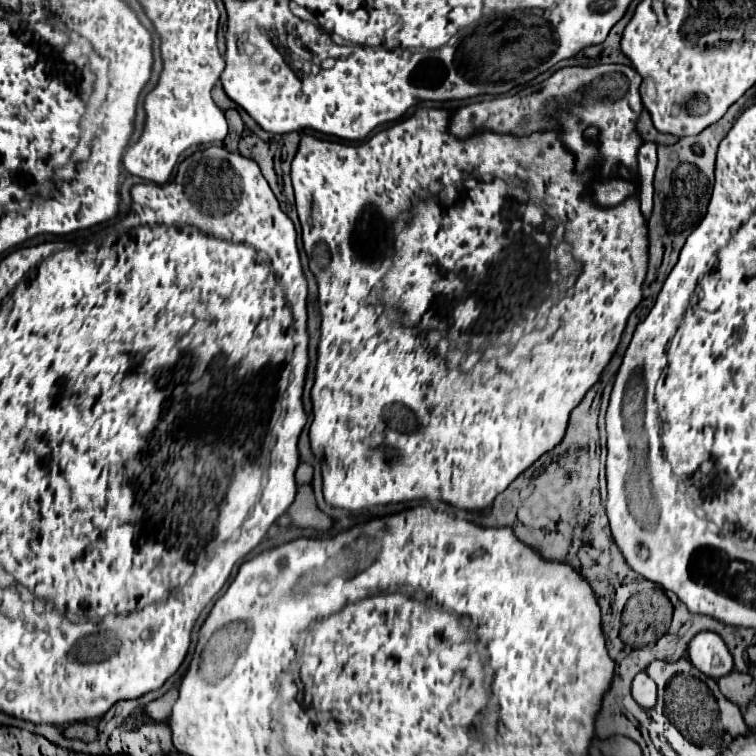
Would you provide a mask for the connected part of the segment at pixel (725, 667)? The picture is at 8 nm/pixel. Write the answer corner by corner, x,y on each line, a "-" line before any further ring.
701,631
689,645
689,661
711,679
725,677
733,671
733,657
717,633

